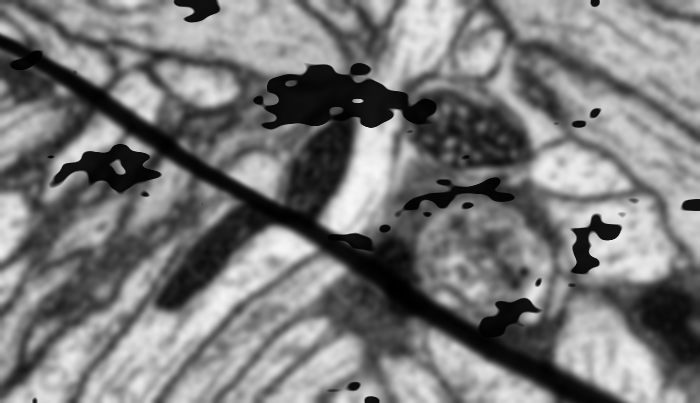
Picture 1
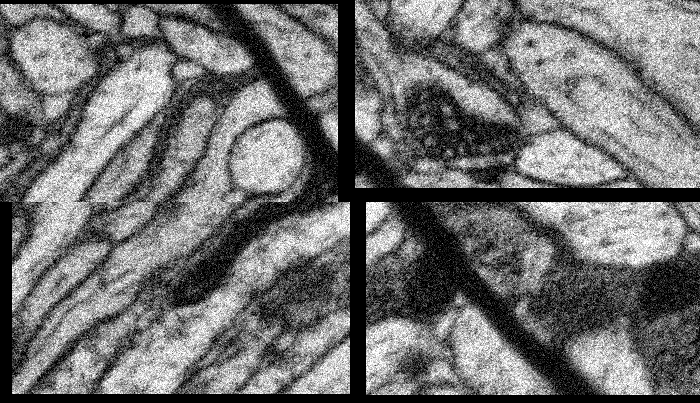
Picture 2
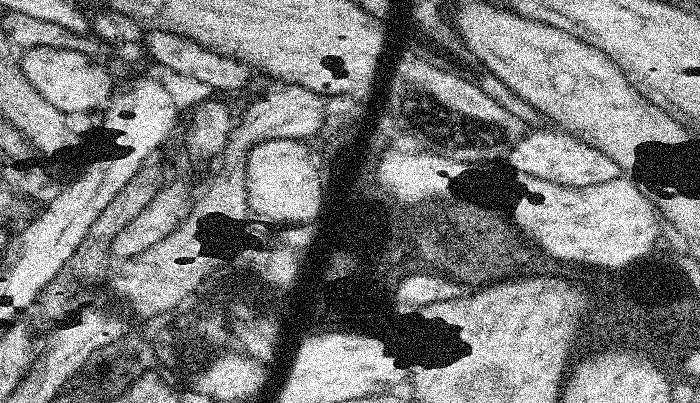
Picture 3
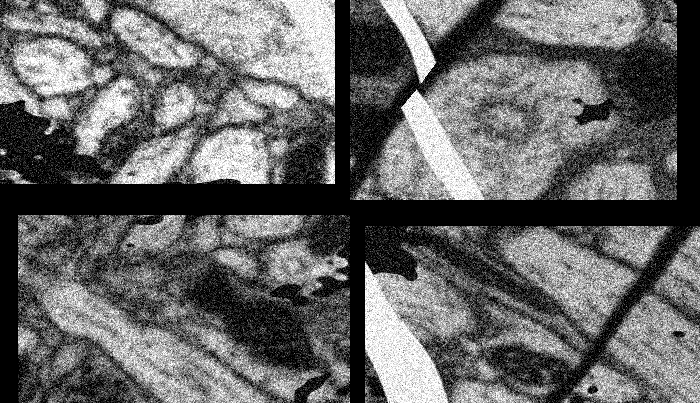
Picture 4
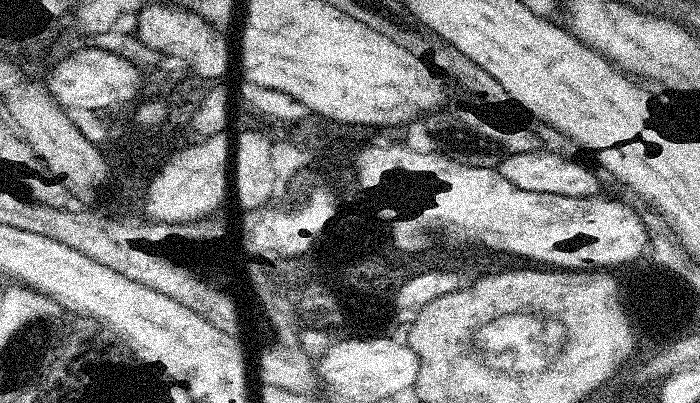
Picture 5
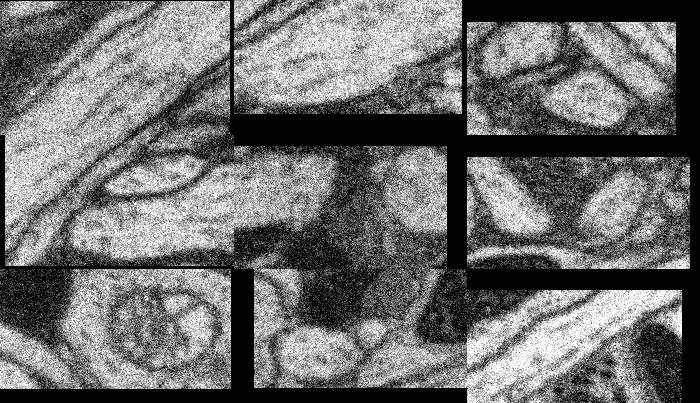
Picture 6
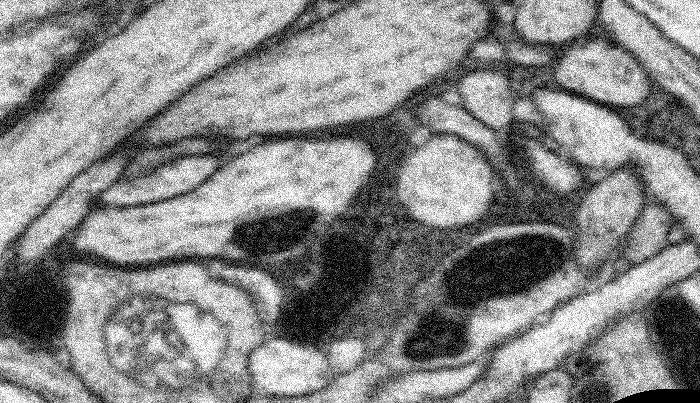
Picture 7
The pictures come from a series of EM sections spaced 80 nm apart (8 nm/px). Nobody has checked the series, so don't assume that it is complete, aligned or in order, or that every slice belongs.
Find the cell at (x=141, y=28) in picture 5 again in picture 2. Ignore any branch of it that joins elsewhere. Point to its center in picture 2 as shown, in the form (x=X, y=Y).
(x=223, y=54)

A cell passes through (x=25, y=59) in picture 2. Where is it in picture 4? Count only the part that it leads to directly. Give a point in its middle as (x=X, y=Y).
(x=54, y=67)

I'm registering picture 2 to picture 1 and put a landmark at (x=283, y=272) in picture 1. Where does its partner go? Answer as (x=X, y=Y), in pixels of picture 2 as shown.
(x=303, y=268)

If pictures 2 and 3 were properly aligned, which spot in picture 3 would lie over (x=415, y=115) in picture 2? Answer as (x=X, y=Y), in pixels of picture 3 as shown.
(x=403, y=102)

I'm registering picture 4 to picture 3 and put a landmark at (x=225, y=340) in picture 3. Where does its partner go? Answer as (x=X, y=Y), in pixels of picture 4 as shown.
(x=204, y=354)

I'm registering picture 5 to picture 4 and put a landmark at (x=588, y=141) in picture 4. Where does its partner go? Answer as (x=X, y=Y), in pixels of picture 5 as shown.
(x=595, y=360)

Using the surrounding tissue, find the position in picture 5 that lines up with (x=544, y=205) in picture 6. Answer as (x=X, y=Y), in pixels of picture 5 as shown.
(x=164, y=184)

